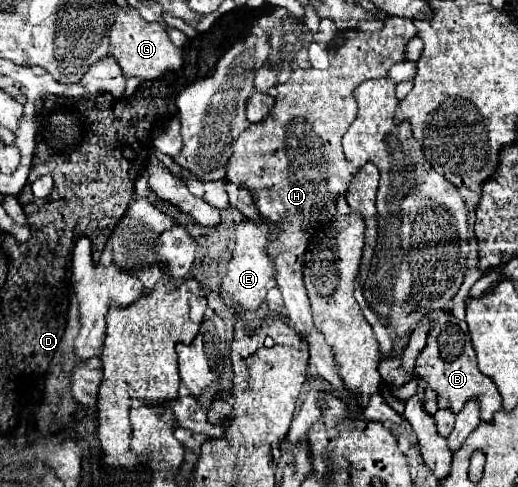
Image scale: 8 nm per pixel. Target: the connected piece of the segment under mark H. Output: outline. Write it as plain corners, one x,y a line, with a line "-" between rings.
388,16
380,32
355,29
335,36
332,46
344,64
328,66
326,70
294,70
288,82
276,86
278,96
268,118
250,124
236,138
234,152
224,166
228,180
256,192
260,214
272,222
282,222
278,240
268,244
268,254
276,266
276,282
282,290
288,318
310,344
308,376
322,376
332,386
334,396
348,394
348,400
356,404
358,410
360,398
344,388
344,380
336,370
336,354
332,354
324,334
320,334
312,322
310,302
302,284
302,260
314,230
334,218
334,196
344,194
354,176
354,170
348,166
342,152
342,136
358,112
352,90
364,80
384,78
392,64
404,60
404,46
412,36
416,36
412,20
396,16

